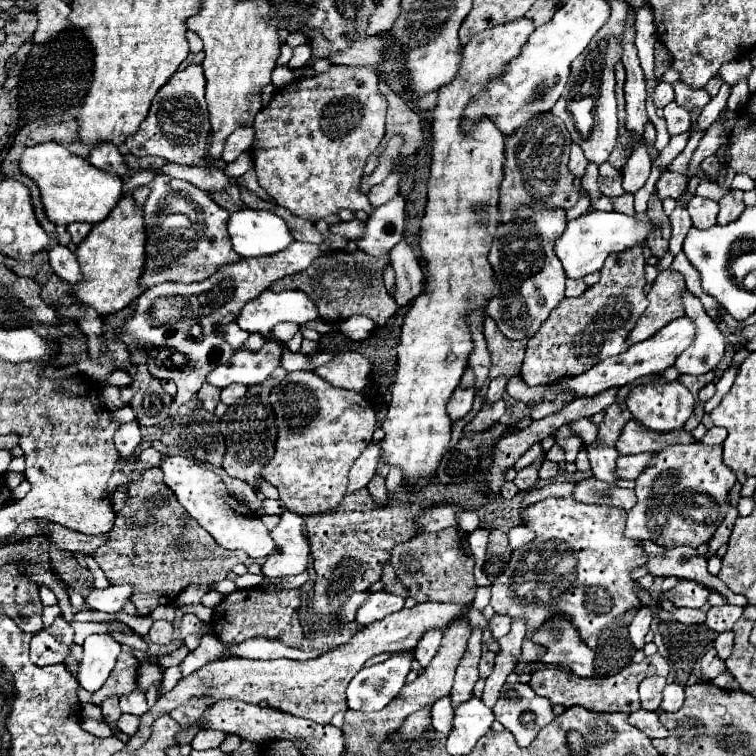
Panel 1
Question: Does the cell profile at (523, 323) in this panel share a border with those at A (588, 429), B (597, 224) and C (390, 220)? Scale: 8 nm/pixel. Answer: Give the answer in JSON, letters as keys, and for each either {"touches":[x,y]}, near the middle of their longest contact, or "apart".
{"A":"apart","B":{"touches":[555,251]},"C":"apart"}

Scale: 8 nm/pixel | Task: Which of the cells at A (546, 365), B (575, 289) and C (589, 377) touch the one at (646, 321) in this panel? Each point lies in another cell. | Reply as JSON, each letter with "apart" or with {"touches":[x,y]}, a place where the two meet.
{"A":{"touches":[637,321]},"B":"apart","C":{"touches":[657,331]}}

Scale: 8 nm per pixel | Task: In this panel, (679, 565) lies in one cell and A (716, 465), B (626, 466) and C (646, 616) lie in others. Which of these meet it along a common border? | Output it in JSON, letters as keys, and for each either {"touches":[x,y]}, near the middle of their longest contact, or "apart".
{"A":{"touches":[683,545]},"B":"apart","C":"apart"}

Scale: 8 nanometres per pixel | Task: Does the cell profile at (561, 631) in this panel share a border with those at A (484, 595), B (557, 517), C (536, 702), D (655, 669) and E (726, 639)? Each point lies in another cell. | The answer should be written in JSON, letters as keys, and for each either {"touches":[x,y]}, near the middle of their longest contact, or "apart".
{"A":"apart","B":{"touches":[546,622]},"C":"apart","D":{"touches":[570,670]},"E":"apart"}

